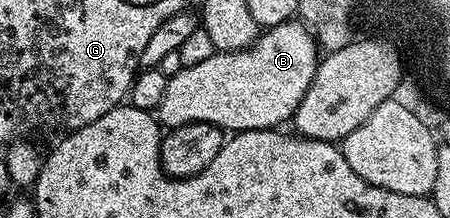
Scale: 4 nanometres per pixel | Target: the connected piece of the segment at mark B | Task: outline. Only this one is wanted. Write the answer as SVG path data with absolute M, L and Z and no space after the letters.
M292 19L275 25L272 29L263 29L248 49L239 49L235 53L217 51L209 55L209 59L201 59L201 63L184 65L181 71L177 71L177 75L169 77L165 95L161 95L157 120L160 126L168 130L194 121L240 133L250 129L274 129L282 126L282 121L290 122L294 118L295 111L313 79L317 64L315 53L317 54L317 46L314 37L298 20Z

